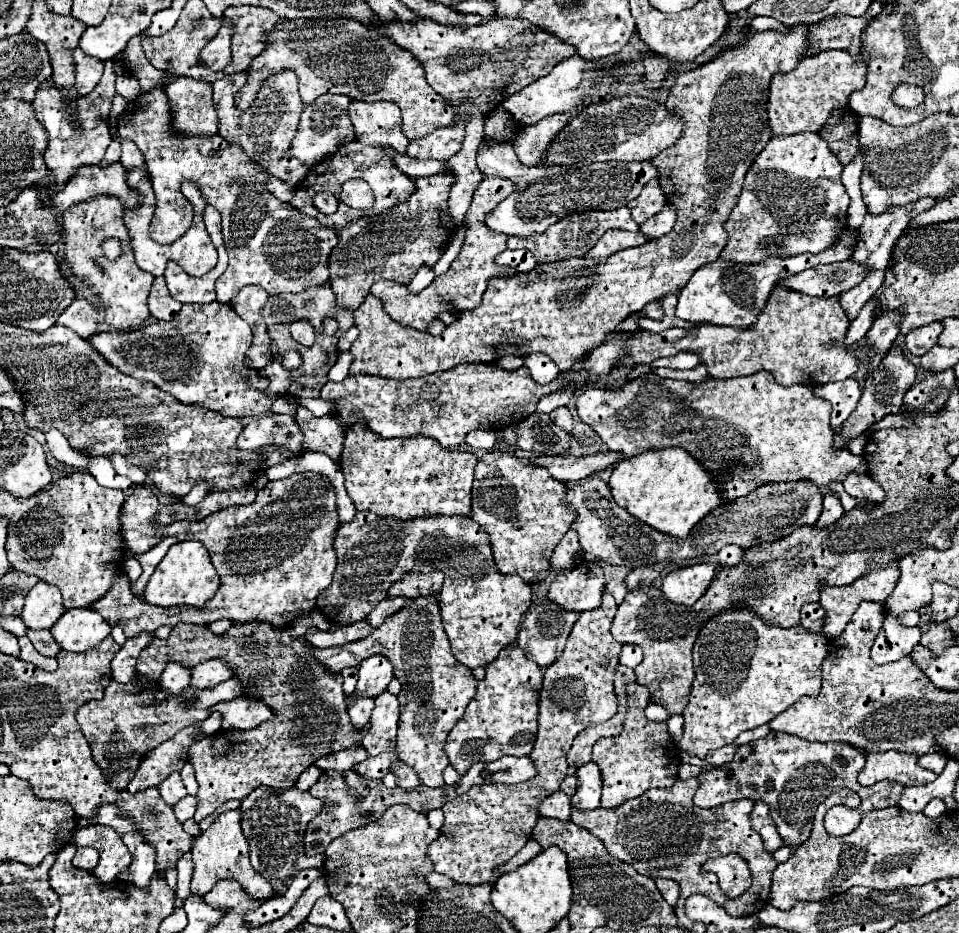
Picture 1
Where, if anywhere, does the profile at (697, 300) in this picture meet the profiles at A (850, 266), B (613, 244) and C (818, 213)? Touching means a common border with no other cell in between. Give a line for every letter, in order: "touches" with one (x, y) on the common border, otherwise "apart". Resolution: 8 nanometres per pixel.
A: touches (811, 267)
B: apart
C: touches (743, 263)

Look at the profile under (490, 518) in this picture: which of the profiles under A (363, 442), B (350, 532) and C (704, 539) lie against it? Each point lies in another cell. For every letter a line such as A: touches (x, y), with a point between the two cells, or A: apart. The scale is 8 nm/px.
A: touches (471, 487)
B: touches (492, 553)
C: touches (571, 507)

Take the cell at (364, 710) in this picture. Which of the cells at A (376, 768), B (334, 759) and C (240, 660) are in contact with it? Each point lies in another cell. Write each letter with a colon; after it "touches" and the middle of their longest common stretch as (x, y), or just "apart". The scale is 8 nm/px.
A: apart
B: apart
C: touches (349, 716)

